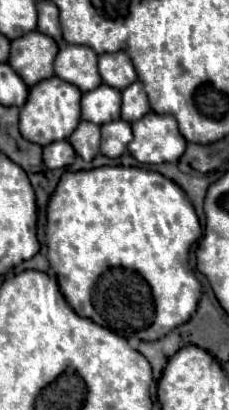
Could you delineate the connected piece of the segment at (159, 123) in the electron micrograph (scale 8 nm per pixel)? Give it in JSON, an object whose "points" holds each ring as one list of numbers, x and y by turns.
{"points":[[147,112,133,126,133,140,129,152,141,164,163,164,177,162,185,152,187,142,177,130,173,116,159,116]]}

